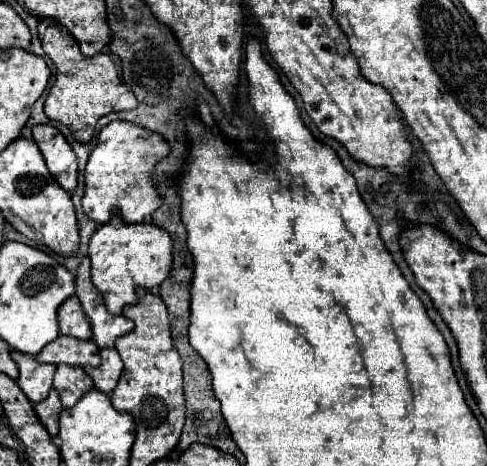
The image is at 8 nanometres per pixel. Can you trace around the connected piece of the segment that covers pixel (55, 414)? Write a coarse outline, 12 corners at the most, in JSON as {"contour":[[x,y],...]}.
{"contour":[[55,390],[35,412],[47,432],[55,438],[59,432],[61,400]]}

